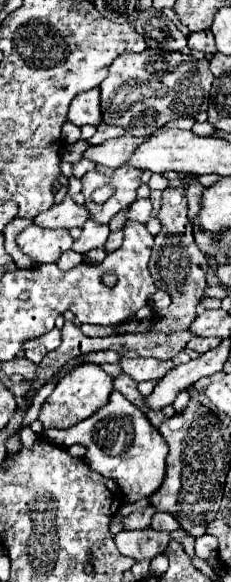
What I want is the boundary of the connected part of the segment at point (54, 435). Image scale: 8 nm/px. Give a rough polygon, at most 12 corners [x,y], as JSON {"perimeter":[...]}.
{"perimeter":[[118,391],[58,447],[84,445],[88,467],[130,503],[164,481],[166,441]]}

